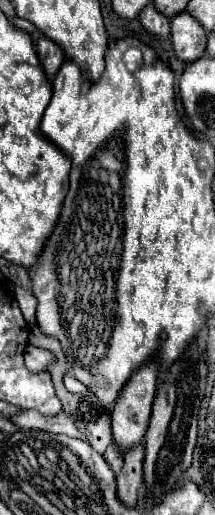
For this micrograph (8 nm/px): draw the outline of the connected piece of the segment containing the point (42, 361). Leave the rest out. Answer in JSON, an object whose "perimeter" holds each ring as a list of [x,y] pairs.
{"perimeter":[[[27,345],[23,357],[27,357],[27,369],[33,373],[45,371],[45,367],[55,359],[51,351],[45,351],[45,349],[35,347],[35,345]]]}

